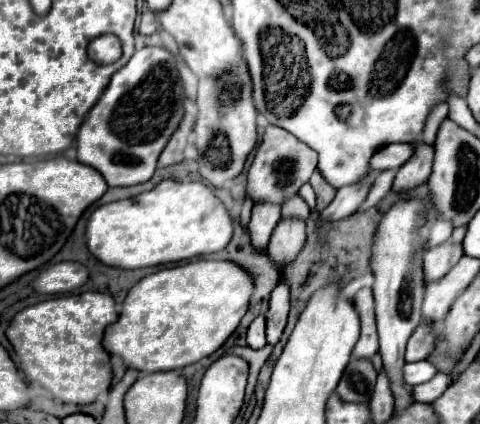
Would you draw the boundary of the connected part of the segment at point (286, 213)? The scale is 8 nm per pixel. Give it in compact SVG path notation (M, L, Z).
M296 193L292 199L288 199L288 203L282 205L282 217L300 217L300 219L306 219L310 213L306 201Z

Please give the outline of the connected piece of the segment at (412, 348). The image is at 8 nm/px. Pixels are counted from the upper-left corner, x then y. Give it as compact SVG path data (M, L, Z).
M420 325L412 337L408 339L408 347L406 347L406 361L422 361L430 355L432 347L436 341L436 333L432 331L430 325Z

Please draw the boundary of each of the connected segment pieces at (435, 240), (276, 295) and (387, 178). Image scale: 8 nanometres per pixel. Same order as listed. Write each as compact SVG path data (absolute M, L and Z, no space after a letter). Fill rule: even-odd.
M438 221L438 223L430 229L430 235L428 235L426 245L428 245L428 247L434 247L434 245L440 245L440 243L448 241L450 235L452 235L452 231L454 231L454 227L452 227L448 221Z
M284 281L278 283L278 287L272 291L270 297L270 309L266 313L266 339L270 345L276 345L284 325L286 325L286 317L288 317L288 309L290 309L290 293L288 293L288 285Z
M384 170L378 172L375 175L374 182L366 201L361 205L358 211L365 211L376 206L391 190L395 175L395 170Z

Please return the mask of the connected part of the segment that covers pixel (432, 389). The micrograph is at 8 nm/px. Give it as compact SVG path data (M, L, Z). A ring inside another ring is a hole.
M436 373L428 383L422 383L414 389L414 399L416 401L434 401L438 399L450 385L450 379L444 377L442 373Z

